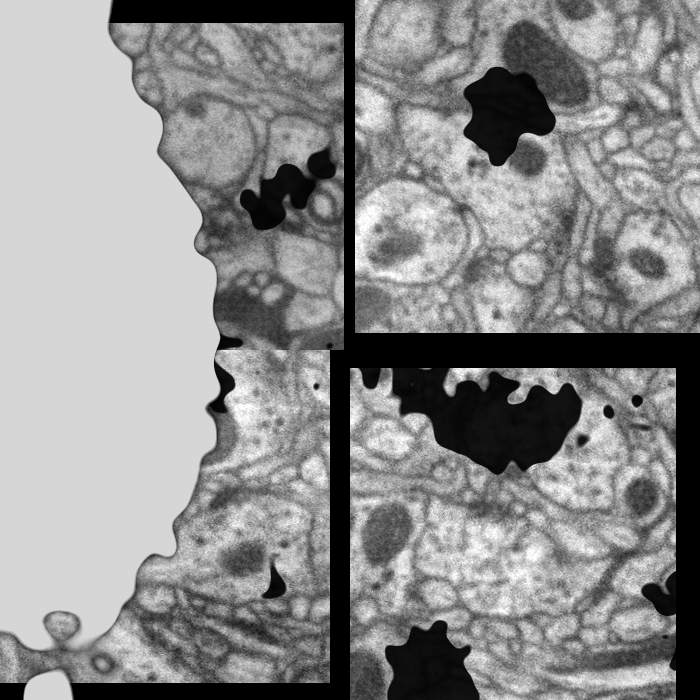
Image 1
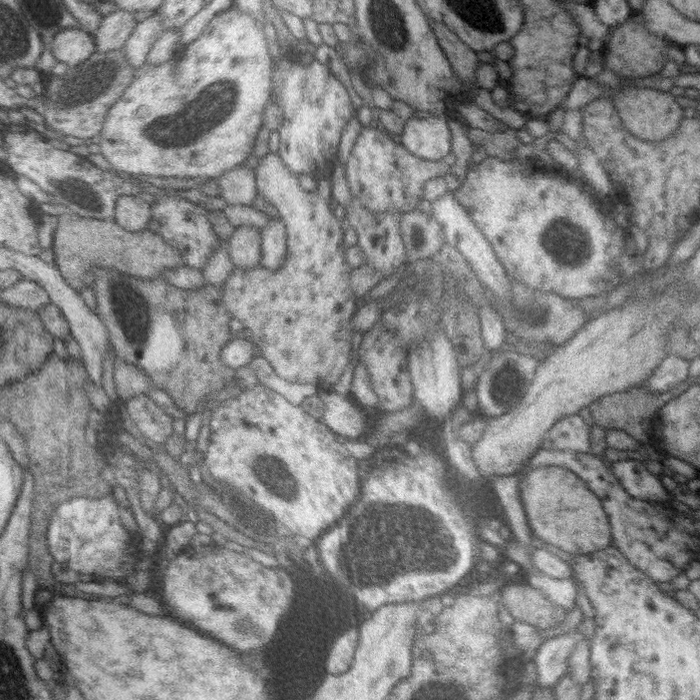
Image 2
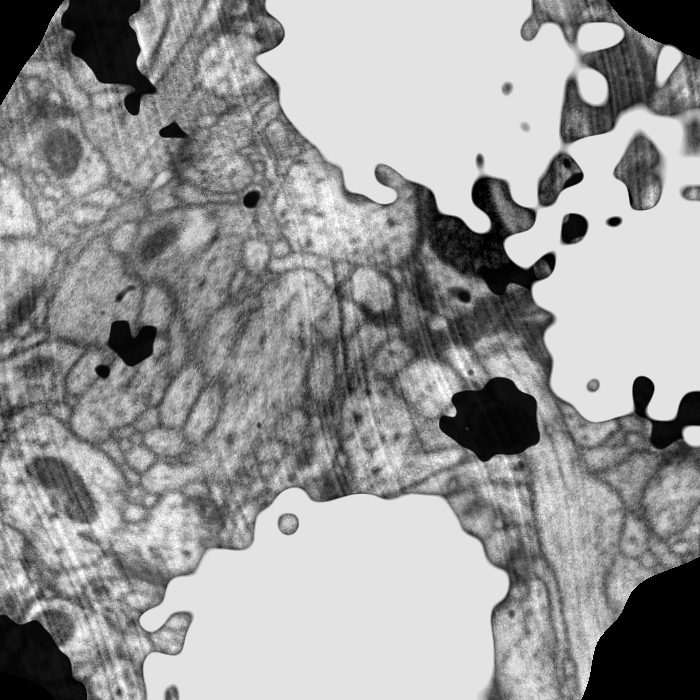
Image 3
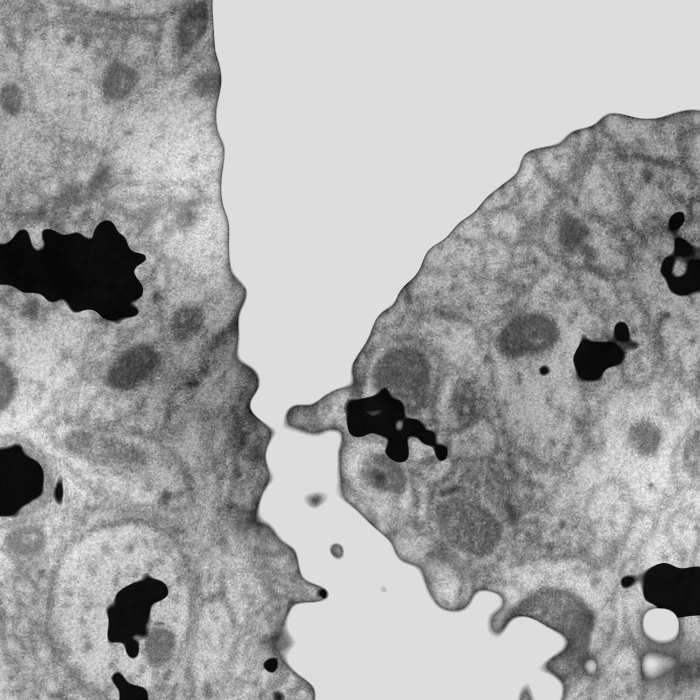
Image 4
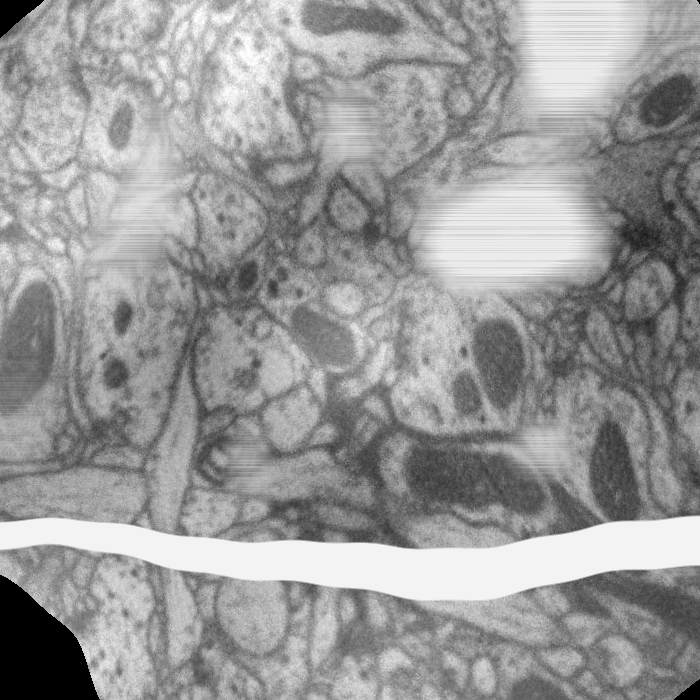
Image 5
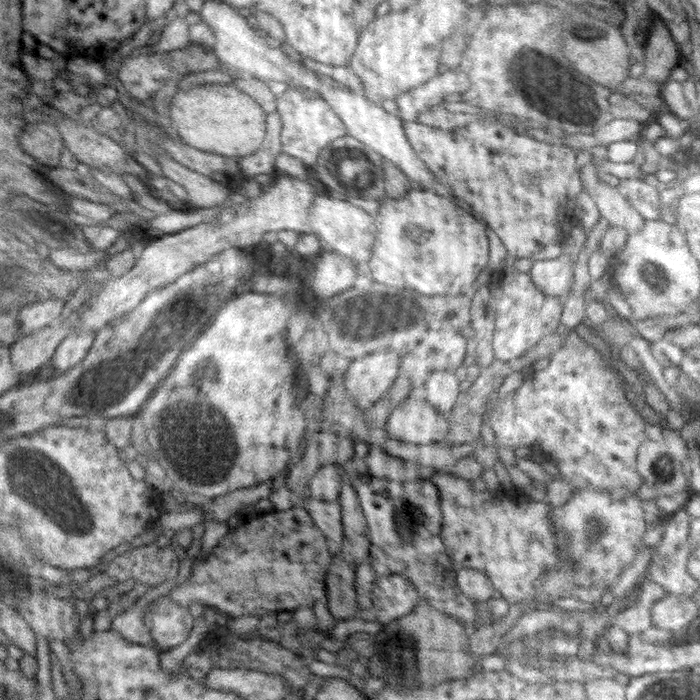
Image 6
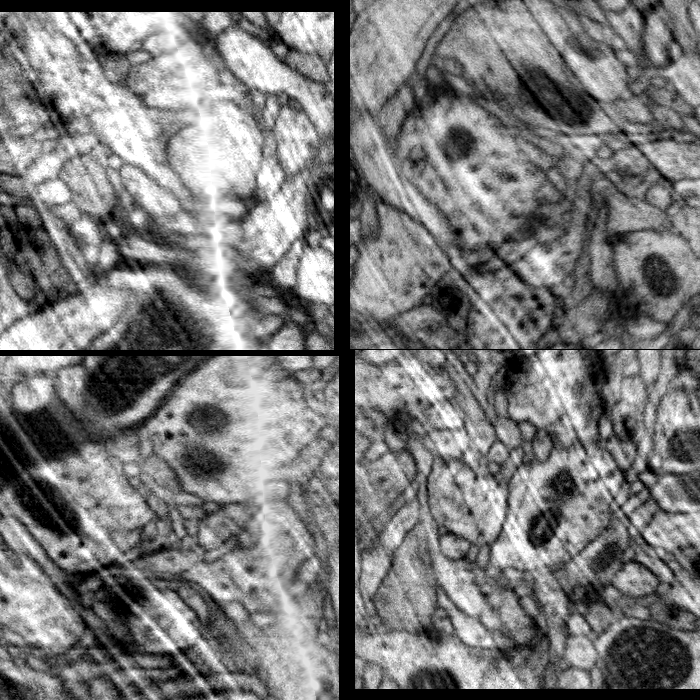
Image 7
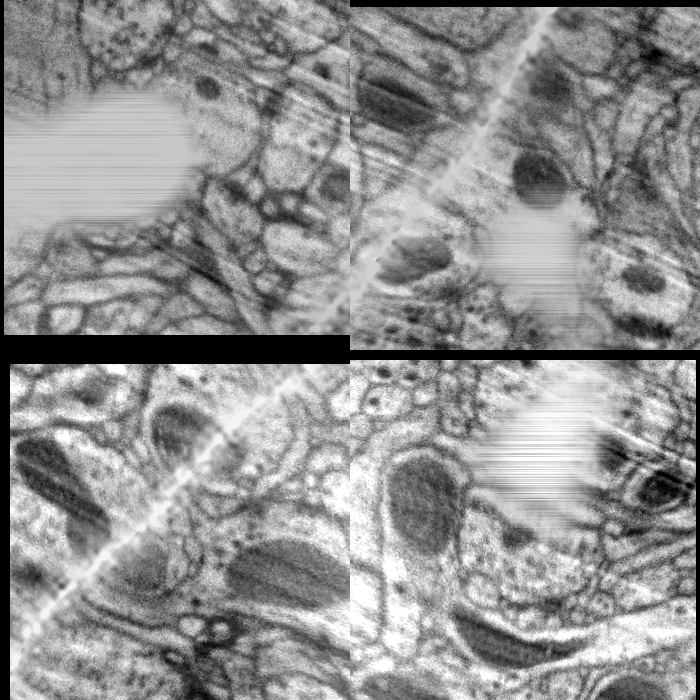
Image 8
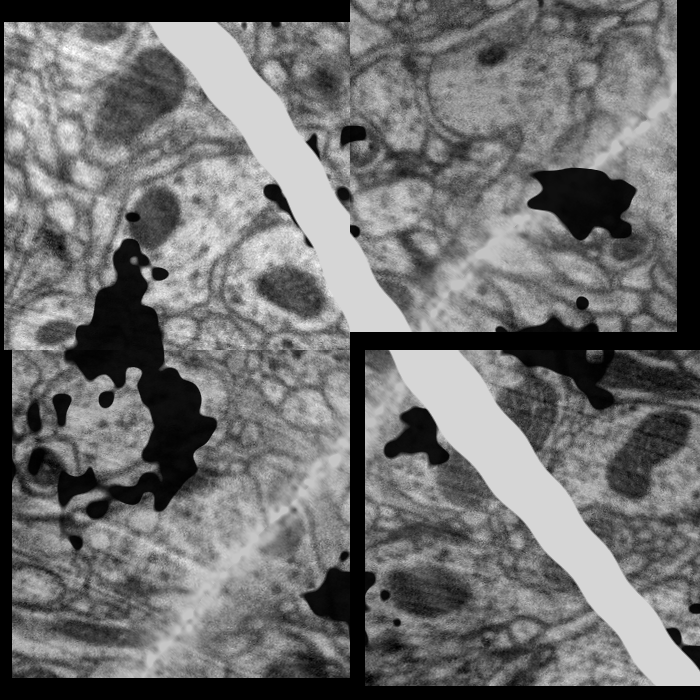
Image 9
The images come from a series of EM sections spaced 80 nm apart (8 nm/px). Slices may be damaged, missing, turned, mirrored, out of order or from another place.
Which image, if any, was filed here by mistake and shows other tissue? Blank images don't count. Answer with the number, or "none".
4

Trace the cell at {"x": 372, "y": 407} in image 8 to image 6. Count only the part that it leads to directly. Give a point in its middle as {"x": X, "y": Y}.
{"x": 415, "y": 422}

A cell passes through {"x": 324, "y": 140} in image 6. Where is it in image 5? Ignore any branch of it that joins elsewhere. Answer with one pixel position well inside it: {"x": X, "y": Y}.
{"x": 207, "y": 514}

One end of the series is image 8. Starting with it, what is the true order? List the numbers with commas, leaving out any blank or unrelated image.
8, 9, 1, 6, 5, 7, 3, 2

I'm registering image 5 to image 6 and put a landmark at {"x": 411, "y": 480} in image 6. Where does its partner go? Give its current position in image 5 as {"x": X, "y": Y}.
{"x": 399, "y": 190}

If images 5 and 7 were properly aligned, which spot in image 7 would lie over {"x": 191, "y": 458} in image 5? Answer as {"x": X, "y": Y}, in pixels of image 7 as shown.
{"x": 357, "y": 159}

